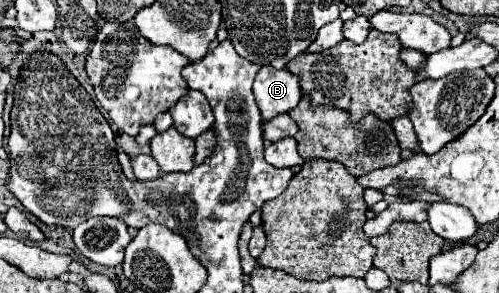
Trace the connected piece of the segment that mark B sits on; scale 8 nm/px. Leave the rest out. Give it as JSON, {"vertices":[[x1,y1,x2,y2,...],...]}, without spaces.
{"vertices":[[262,66,254,80,254,96,262,112,262,120,270,120,282,112,292,110,300,98,300,80,288,68,276,70]]}

